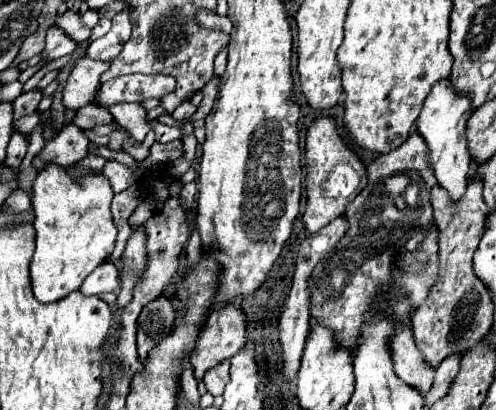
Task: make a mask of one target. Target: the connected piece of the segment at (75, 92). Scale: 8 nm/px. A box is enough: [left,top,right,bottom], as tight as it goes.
[64,55,108,109]

